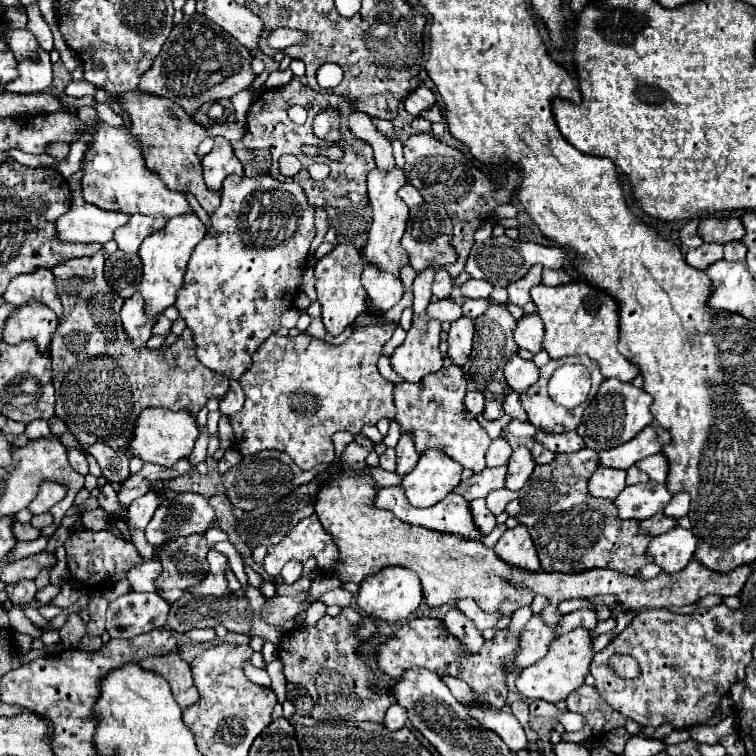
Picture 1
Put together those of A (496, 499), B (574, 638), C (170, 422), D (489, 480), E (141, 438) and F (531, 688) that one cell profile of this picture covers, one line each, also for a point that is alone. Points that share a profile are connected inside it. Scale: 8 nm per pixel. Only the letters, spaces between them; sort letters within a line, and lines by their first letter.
A
B F
C E
D

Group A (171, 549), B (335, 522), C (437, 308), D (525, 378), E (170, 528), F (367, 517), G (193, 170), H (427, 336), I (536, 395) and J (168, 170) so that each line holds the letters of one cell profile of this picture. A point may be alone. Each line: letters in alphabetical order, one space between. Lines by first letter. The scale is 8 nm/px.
A
B F
C
D
E
G J
H
I

